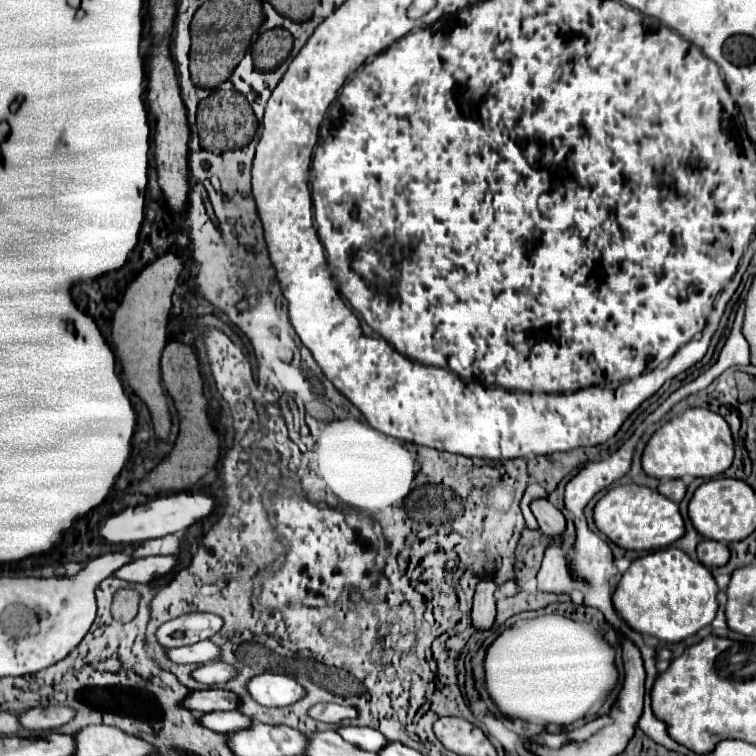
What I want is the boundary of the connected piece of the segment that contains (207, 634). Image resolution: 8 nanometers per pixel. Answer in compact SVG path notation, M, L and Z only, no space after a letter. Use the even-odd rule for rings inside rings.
M191 612L185 616L177 616L165 624L161 624L155 632L157 642L161 642L163 646L169 640L169 648L173 646L187 646L187 644L195 644L201 640L211 638L217 630L221 630L223 620L215 614L207 614L207 612ZM175 632L181 632L181 636L185 636L185 642L181 642L181 638L175 638Z

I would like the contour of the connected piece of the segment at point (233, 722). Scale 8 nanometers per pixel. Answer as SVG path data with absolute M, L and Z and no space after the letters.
M237 710L233 712L209 712L209 714L203 714L197 718L201 722L201 726L213 730L213 732L221 732L221 734L229 734L229 732L235 732L235 730L241 730L241 728L249 728L253 722L239 714Z

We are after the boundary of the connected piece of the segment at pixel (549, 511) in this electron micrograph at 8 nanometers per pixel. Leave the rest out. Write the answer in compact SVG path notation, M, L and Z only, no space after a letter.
M537 498L537 502L531 504L531 512L535 514L539 528L547 536L555 536L555 534L561 534L565 530L563 514L547 498Z

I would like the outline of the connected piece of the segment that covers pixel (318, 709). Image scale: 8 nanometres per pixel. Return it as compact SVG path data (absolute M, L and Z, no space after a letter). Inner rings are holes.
M315 704L309 708L309 716L321 722L329 722L329 724L339 724L339 720L343 718L355 718L355 710L353 708L345 708L345 706L337 706L337 704Z

